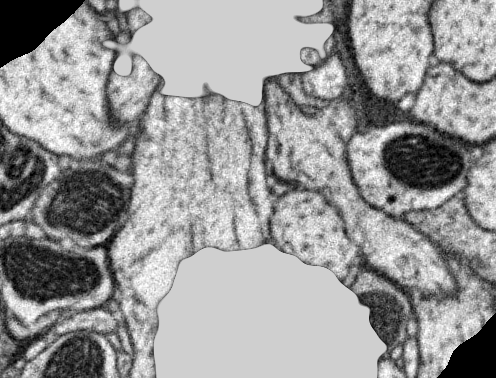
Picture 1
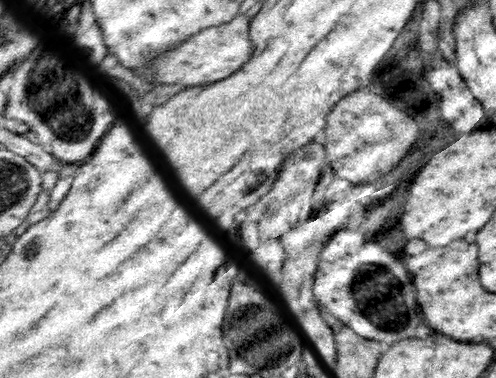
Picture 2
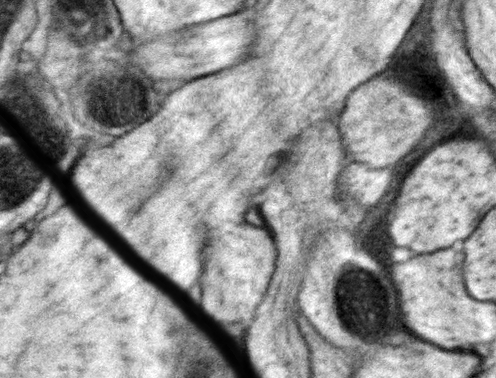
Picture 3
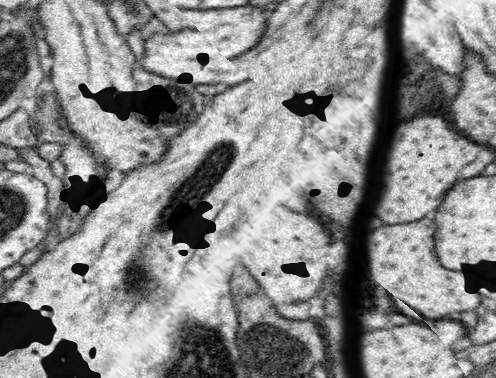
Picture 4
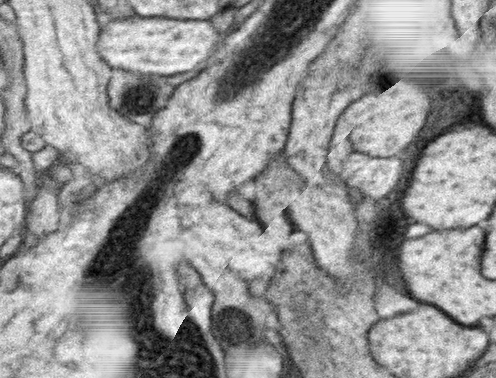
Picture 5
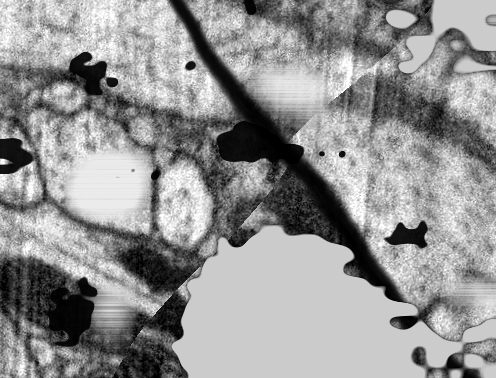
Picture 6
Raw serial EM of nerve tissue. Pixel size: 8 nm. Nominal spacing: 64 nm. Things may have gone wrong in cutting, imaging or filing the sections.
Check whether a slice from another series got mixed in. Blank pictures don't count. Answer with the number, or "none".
6

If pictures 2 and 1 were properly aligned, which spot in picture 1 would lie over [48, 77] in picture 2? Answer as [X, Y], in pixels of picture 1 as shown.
[31, 274]

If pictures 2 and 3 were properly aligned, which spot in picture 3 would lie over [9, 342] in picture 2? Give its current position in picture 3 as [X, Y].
[24, 331]

